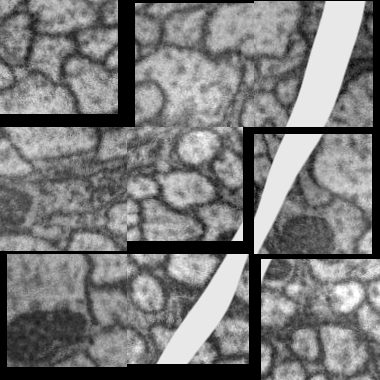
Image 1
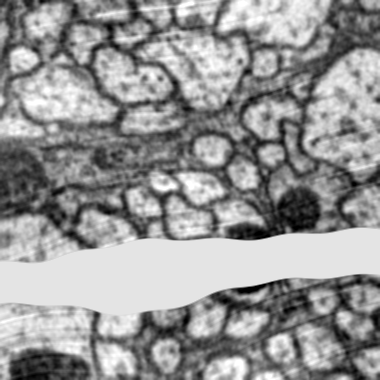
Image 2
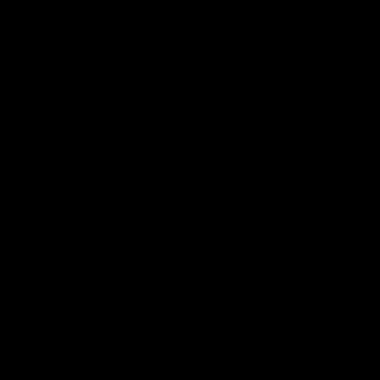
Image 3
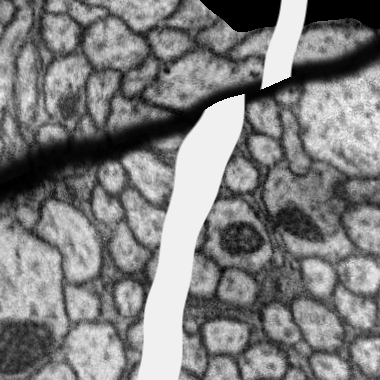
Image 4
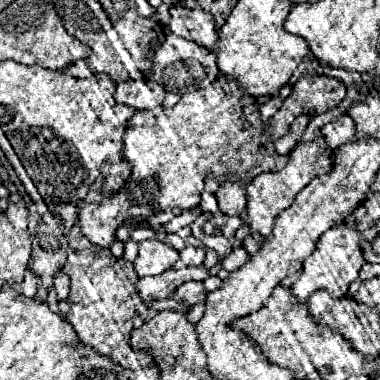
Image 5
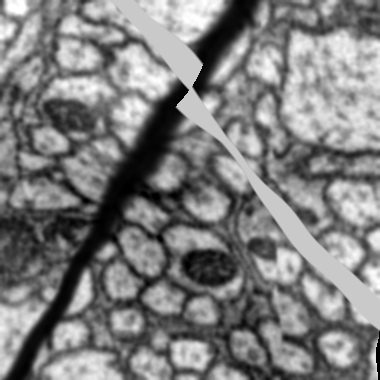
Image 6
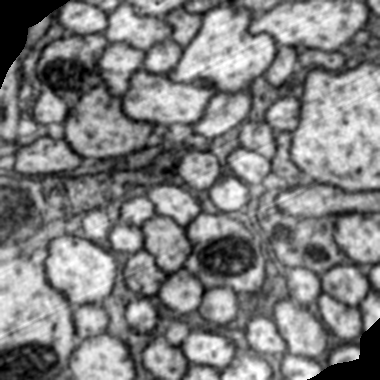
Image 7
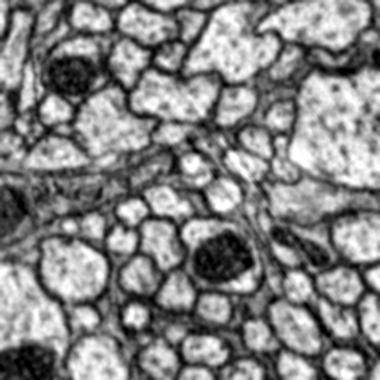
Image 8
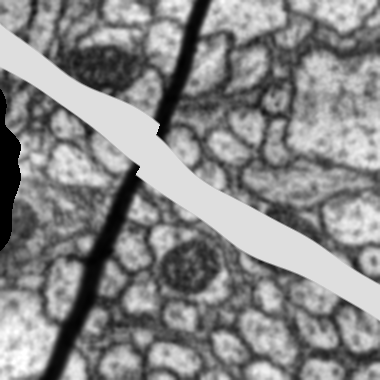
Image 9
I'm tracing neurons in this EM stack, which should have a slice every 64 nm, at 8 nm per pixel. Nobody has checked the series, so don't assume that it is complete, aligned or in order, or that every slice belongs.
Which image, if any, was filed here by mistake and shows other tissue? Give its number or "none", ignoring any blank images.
5

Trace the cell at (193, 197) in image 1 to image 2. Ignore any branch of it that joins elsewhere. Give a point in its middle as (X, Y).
(200, 187)

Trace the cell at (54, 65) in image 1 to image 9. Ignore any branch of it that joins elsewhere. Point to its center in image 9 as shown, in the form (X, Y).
(166, 46)

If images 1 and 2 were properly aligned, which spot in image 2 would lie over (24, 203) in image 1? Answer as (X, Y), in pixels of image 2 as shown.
(31, 172)

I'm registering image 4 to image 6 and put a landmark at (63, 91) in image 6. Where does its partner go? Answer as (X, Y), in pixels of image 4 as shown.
(63, 76)

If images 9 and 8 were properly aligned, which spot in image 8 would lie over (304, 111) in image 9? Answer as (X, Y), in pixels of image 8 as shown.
(303, 129)

